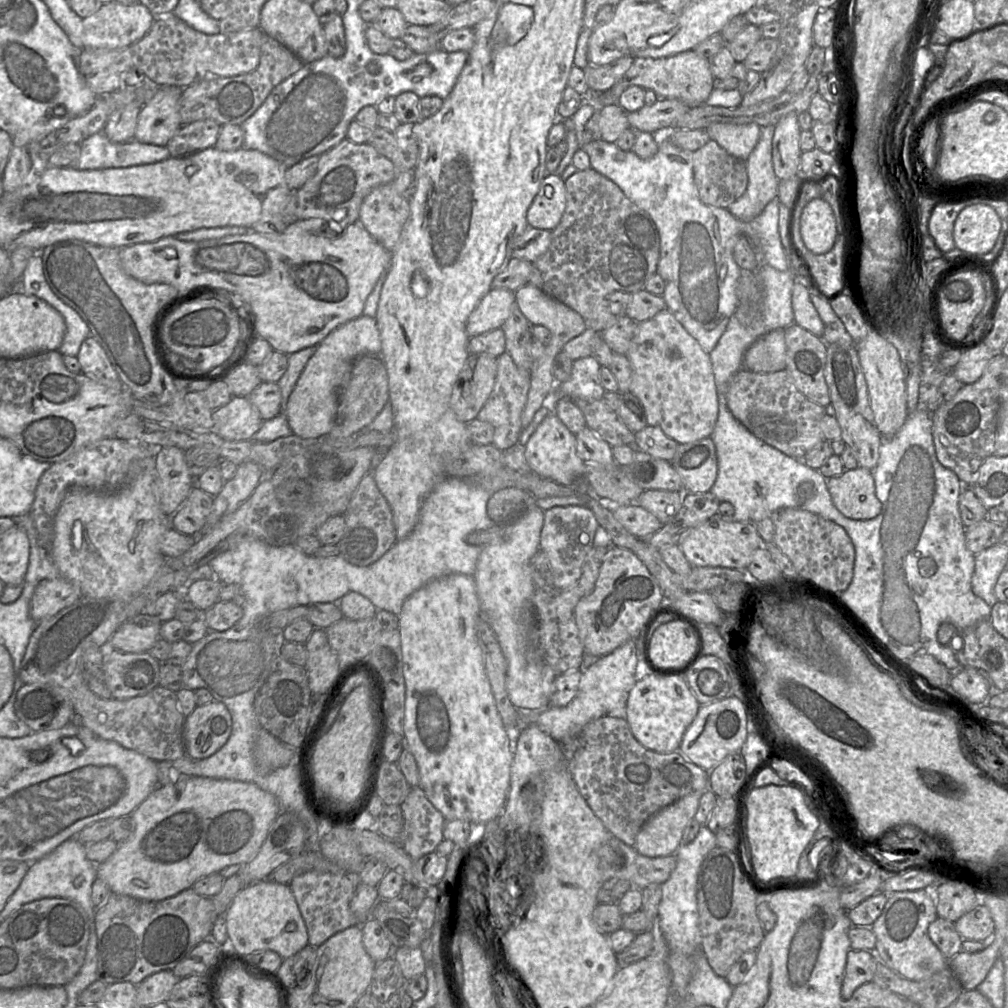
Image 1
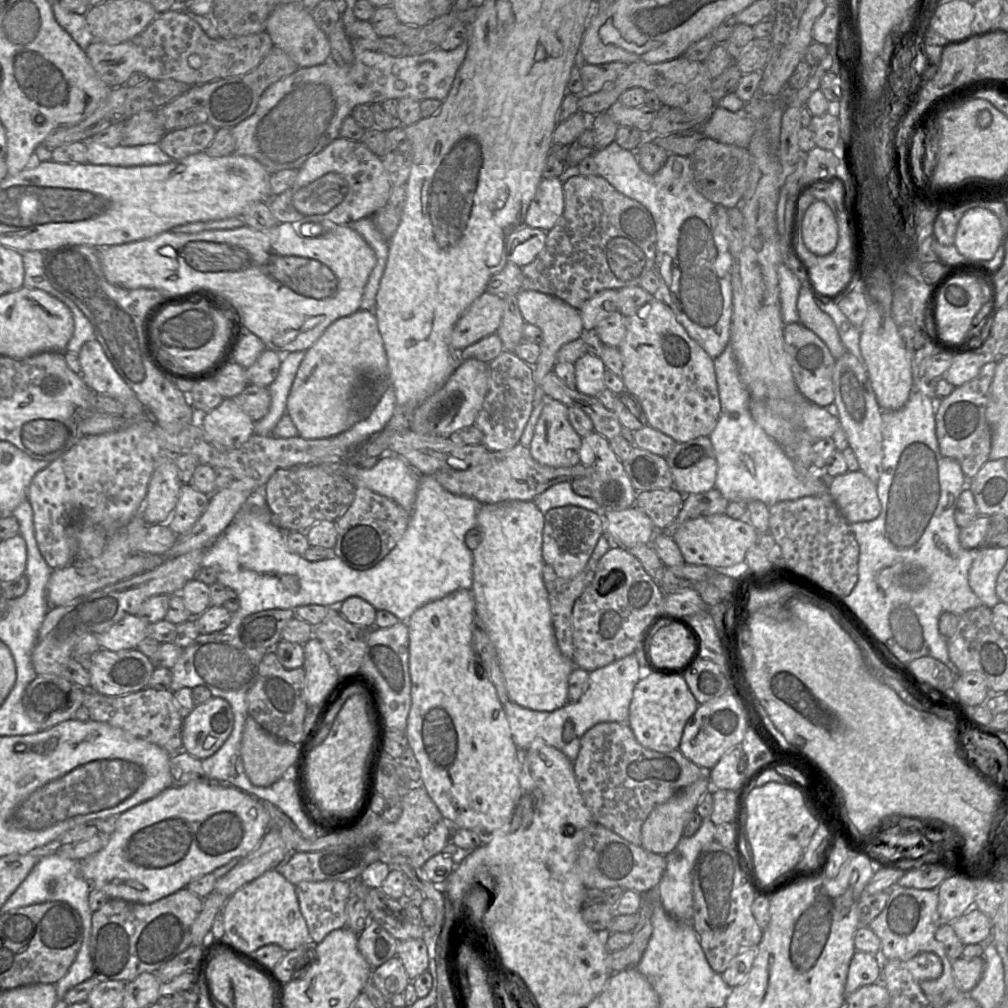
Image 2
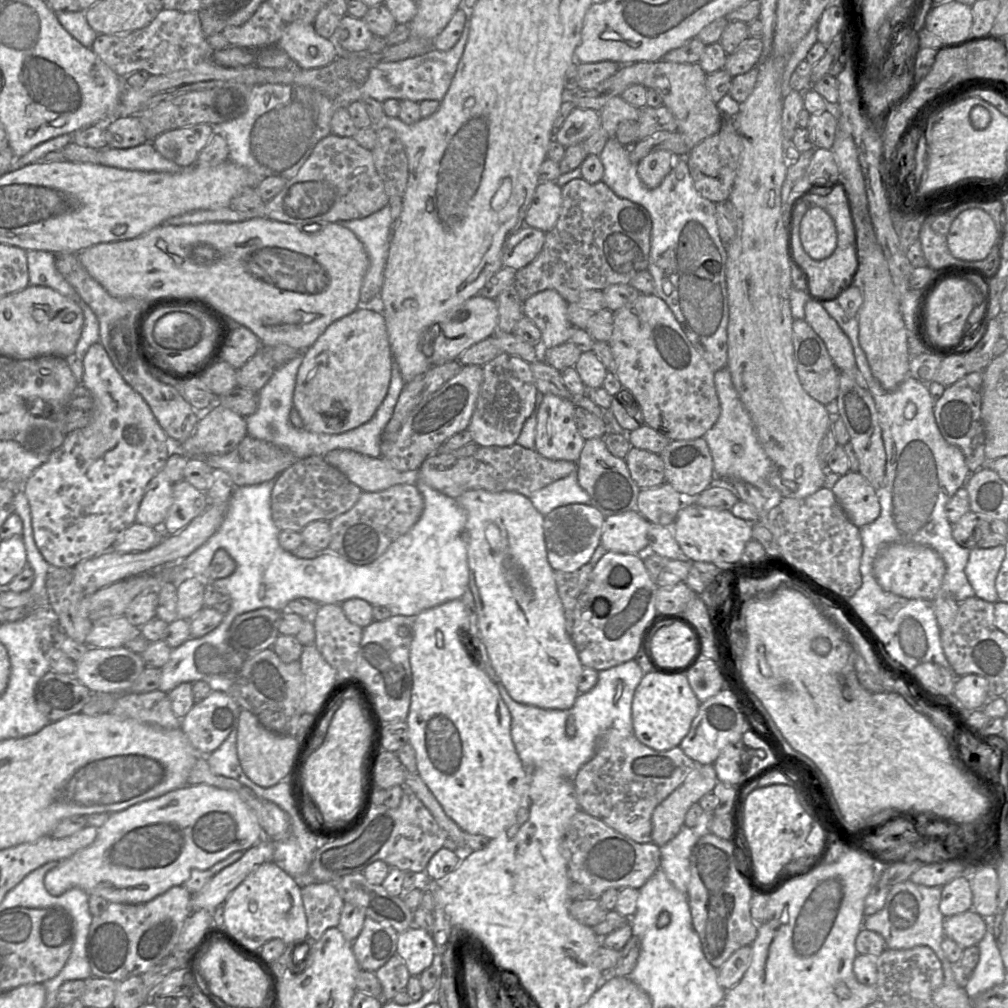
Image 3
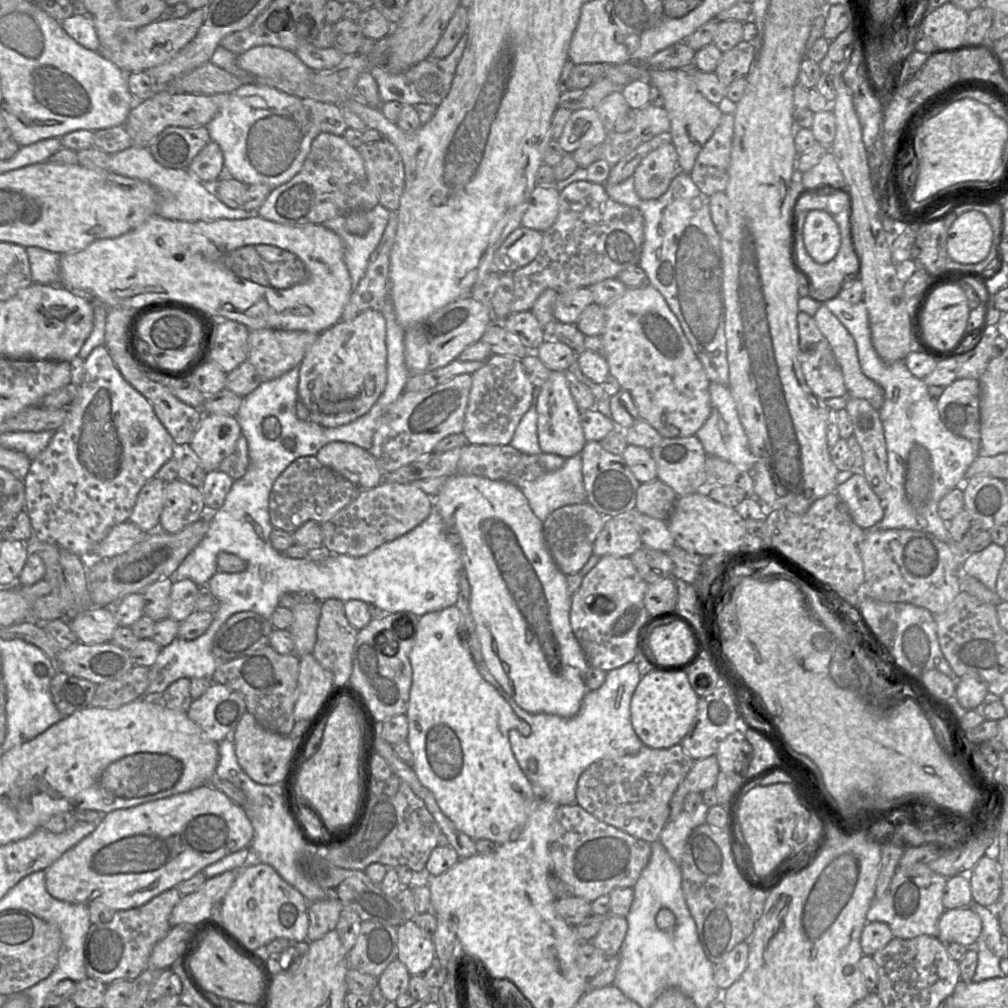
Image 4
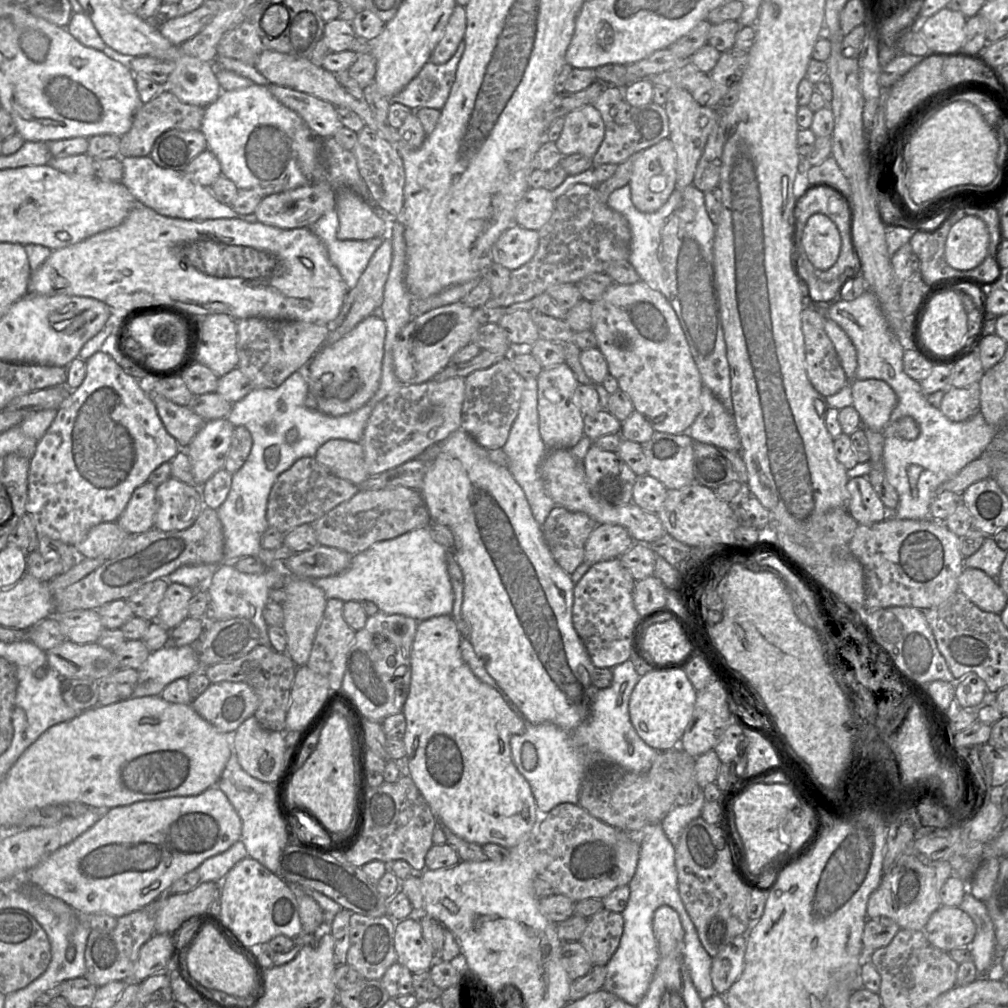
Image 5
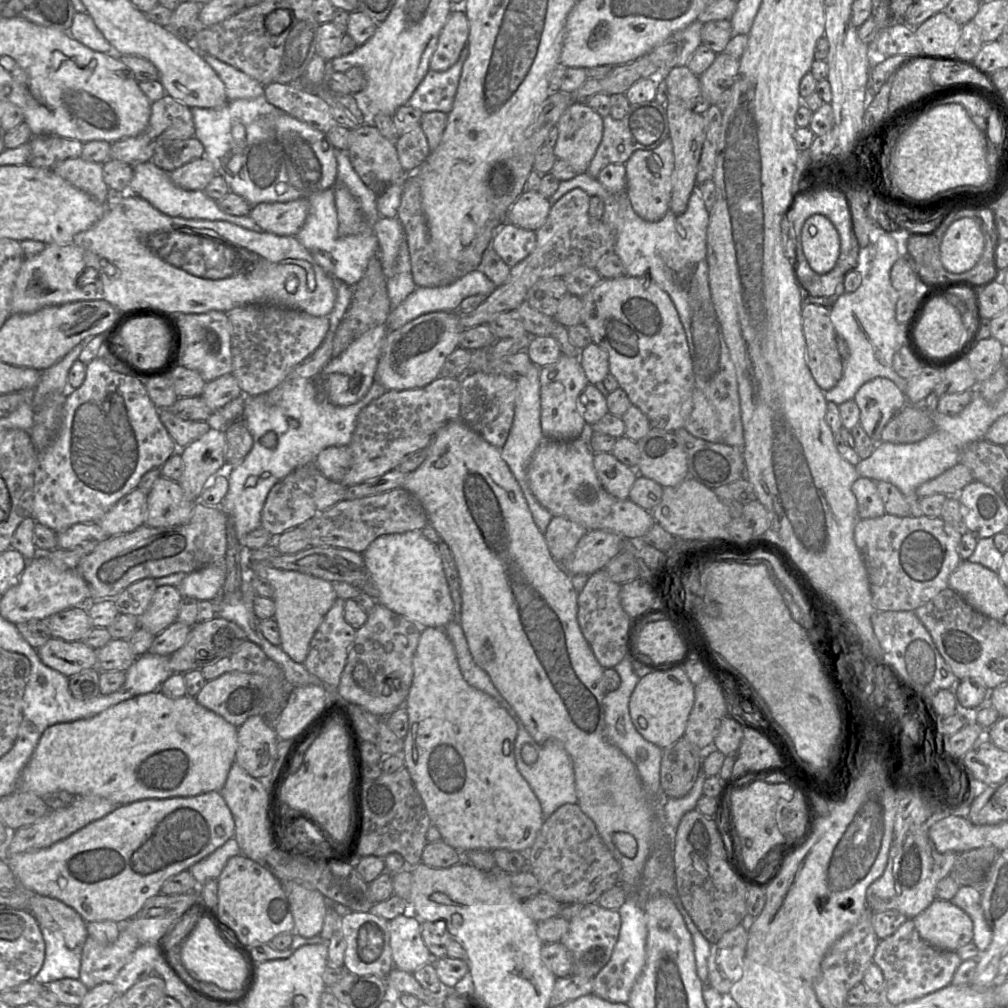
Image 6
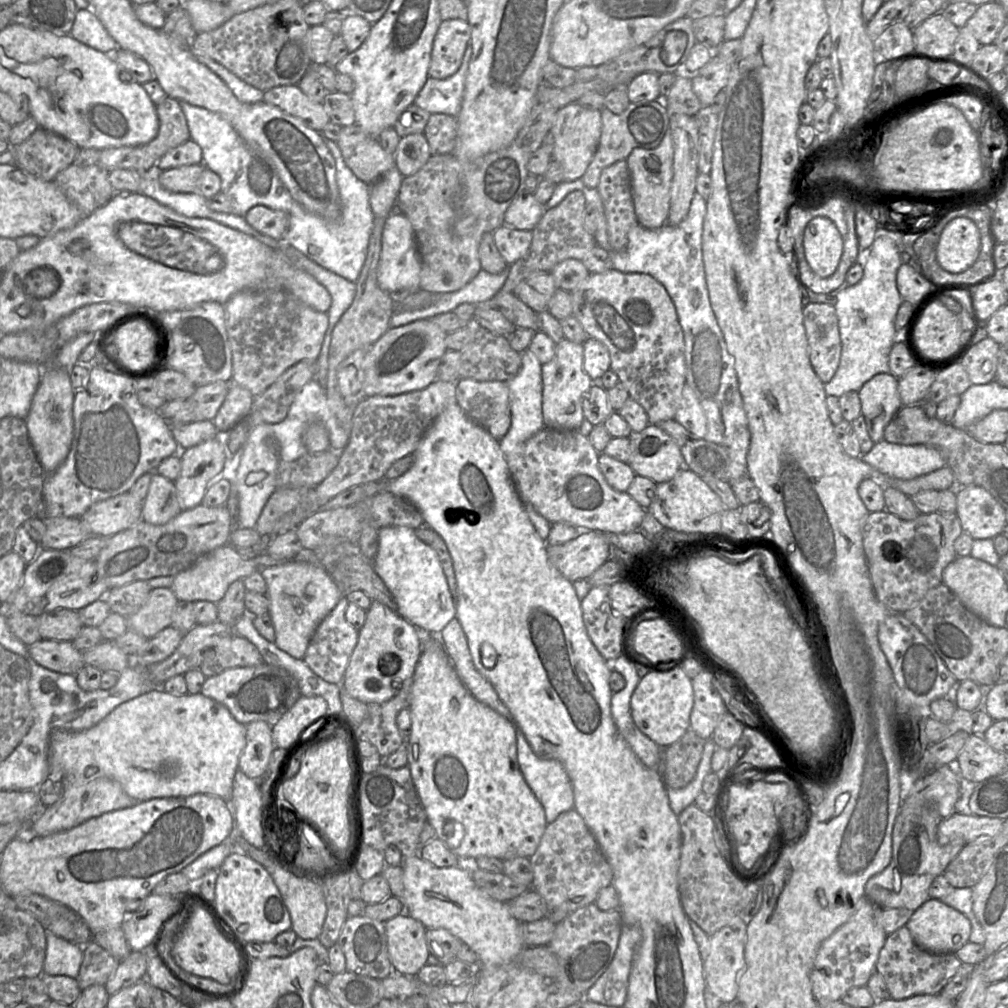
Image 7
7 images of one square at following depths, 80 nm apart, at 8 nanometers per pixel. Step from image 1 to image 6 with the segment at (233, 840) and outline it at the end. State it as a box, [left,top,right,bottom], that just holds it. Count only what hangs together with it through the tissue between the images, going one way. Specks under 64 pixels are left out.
[7,791,235,924]

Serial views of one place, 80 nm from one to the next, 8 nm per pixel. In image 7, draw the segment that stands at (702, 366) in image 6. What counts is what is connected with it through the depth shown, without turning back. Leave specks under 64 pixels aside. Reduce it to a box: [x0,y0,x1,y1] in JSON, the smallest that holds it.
[546,179,751,485]

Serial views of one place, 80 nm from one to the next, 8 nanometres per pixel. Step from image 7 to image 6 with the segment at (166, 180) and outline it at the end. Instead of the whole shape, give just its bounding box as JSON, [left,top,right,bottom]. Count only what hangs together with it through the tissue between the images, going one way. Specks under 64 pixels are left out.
[169,156,217,190]

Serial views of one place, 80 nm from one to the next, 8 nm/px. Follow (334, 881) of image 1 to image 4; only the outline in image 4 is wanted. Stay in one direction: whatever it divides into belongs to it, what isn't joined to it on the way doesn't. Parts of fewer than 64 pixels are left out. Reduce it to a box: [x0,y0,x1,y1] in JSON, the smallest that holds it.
[307,899,342,942]

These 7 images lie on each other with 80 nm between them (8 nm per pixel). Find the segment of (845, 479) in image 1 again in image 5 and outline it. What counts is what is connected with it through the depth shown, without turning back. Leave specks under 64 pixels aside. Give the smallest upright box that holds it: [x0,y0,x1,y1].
[846,477,889,525]

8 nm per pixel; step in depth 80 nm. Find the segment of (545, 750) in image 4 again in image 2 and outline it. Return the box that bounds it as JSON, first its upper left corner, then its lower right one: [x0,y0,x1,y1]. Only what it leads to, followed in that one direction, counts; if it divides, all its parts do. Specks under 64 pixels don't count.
[503,653,640,762]

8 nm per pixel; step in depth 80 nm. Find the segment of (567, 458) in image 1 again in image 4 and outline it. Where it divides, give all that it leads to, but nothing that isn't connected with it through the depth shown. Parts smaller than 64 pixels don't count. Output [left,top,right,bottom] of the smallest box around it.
[537,371,586,459]

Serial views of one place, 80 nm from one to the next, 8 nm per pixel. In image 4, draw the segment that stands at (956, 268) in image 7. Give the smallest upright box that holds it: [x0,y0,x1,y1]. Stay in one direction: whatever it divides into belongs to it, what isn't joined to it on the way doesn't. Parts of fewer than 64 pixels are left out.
[947,210,993,265]

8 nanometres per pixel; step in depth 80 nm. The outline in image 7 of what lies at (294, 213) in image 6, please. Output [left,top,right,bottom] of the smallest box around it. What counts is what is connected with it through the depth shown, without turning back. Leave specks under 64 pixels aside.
[244,205,289,240]

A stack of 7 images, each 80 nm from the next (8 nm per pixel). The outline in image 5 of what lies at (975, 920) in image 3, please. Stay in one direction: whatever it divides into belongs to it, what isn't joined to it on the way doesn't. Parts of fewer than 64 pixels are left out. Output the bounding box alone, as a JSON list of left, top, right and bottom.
[923,905,976,952]

